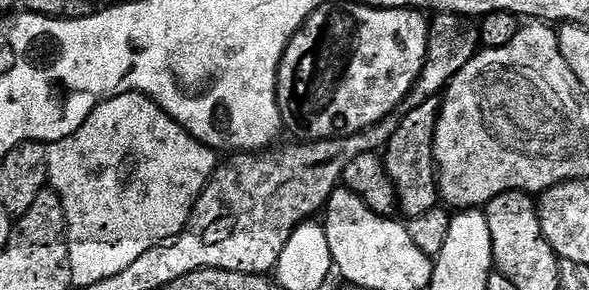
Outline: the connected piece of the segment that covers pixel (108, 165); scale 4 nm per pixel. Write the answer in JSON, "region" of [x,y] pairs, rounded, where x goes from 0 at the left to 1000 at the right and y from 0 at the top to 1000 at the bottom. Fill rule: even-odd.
{"region":[[[205,324],[199,338],[170,352],[126,462],[117,462],[98,490],[85,490],[80,507],[81,638],[102,676],[110,738],[273,738],[273,824],[280,838],[294,831],[314,793],[321,752],[328,741],[328,707],[334,700],[334,679],[348,659],[358,593],[372,572],[370,521],[326,476],[289,393],[278,393],[246,324]]]}

